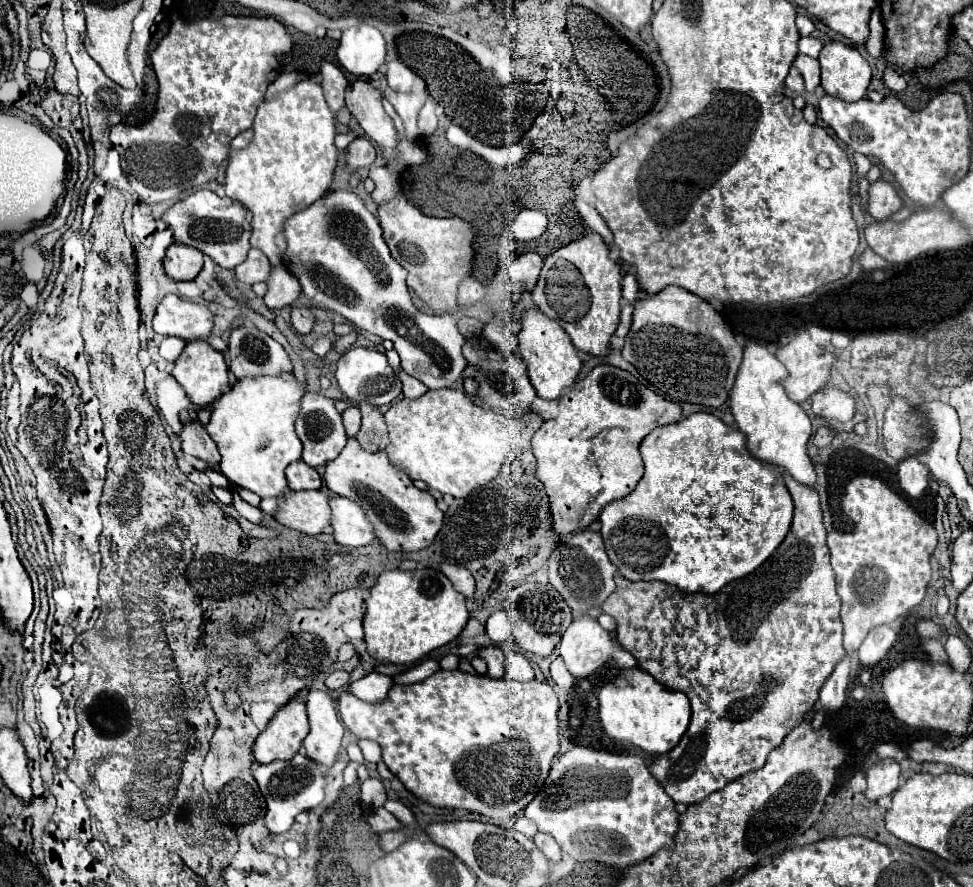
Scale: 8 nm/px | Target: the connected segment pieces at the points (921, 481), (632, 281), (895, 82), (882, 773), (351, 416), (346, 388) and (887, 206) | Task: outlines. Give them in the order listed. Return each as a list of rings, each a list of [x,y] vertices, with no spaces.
[[[906,458],[898,464],[898,482],[910,498],[920,498],[928,486],[928,470],[916,458]]]
[[[628,272],[628,274],[624,276],[624,280],[622,280],[622,296],[624,296],[626,300],[636,300],[636,294],[638,294],[638,292],[640,292],[638,278],[636,278],[636,274]]]
[[[888,67],[884,71],[883,81],[885,85],[893,92],[898,93],[906,89],[907,82],[902,75],[899,75],[893,68]]]
[[[892,758],[878,760],[866,770],[866,798],[868,800],[878,800],[882,796],[890,796],[896,792],[898,782],[900,782],[900,764]]]
[[[350,406],[350,408],[342,414],[342,418],[344,418],[344,426],[346,426],[348,436],[350,436],[350,438],[356,438],[358,428],[360,428],[360,410],[354,408],[354,406]]]
[[[350,348],[336,362],[334,376],[338,380],[338,388],[342,390],[342,394],[354,404],[366,402],[366,404],[372,404],[372,406],[382,406],[382,404],[394,402],[402,394],[402,382],[398,380],[398,374],[394,372],[394,368],[390,368],[386,356],[378,350]]]
[[[878,180],[870,186],[870,200],[868,200],[868,212],[874,220],[886,220],[890,214],[898,212],[902,208],[902,198],[896,194],[894,186]]]

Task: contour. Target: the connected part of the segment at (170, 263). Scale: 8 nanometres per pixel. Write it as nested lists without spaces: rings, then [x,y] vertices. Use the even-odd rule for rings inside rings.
[[[166,250],[164,268],[172,280],[194,280],[202,270],[202,260],[200,250]]]

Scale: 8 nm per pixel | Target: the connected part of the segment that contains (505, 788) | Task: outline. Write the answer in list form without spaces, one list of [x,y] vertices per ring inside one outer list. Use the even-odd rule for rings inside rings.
[[[440,670],[434,676],[426,678],[424,682],[418,684],[410,684],[410,686],[400,686],[394,684],[392,690],[388,692],[386,700],[370,704],[364,702],[360,698],[356,698],[350,690],[344,690],[338,694],[338,712],[340,718],[344,722],[344,726],[356,736],[356,738],[366,738],[372,742],[378,742],[382,748],[382,762],[388,766],[388,770],[406,786],[406,790],[410,790],[412,794],[416,794],[420,800],[438,806],[438,808],[466,808],[470,812],[478,812],[490,818],[510,818],[514,814],[518,814],[518,808],[526,808],[530,804],[530,800],[536,796],[536,792],[542,788],[552,758],[558,754],[558,712],[559,702],[554,688],[550,682],[540,682],[540,680],[530,680],[530,682],[516,682],[516,680],[508,680],[508,678],[500,678],[500,680],[492,680],[488,676],[480,676],[480,674],[466,674],[462,670]]]

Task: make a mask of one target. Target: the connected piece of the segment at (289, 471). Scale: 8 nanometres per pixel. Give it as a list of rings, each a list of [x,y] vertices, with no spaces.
[[[302,460],[286,468],[286,480],[292,490],[320,490],[322,486],[320,474],[308,464],[304,464]]]

